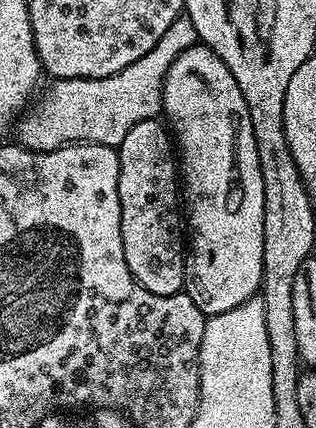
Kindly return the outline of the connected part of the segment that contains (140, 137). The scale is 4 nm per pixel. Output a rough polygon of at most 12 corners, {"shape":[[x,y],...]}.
{"shape":[[160,119],[118,147],[118,231],[146,291],[184,288],[174,141]]}

